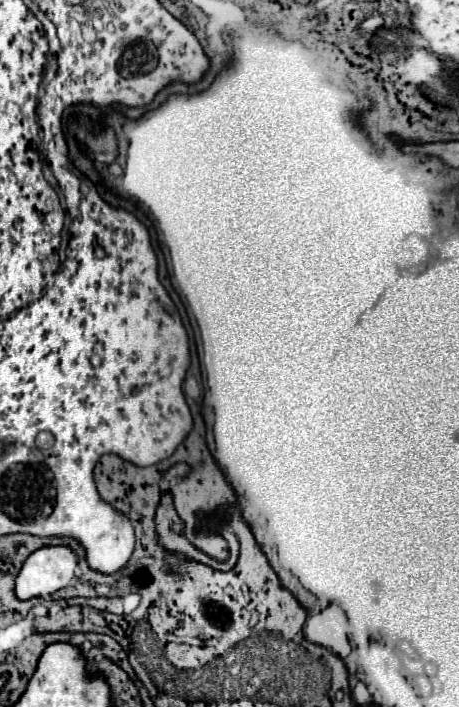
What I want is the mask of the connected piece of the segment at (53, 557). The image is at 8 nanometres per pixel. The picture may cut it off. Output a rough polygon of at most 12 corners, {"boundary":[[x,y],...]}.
{"boundary":[[41,547],[27,557],[17,599],[71,585],[77,553]]}

